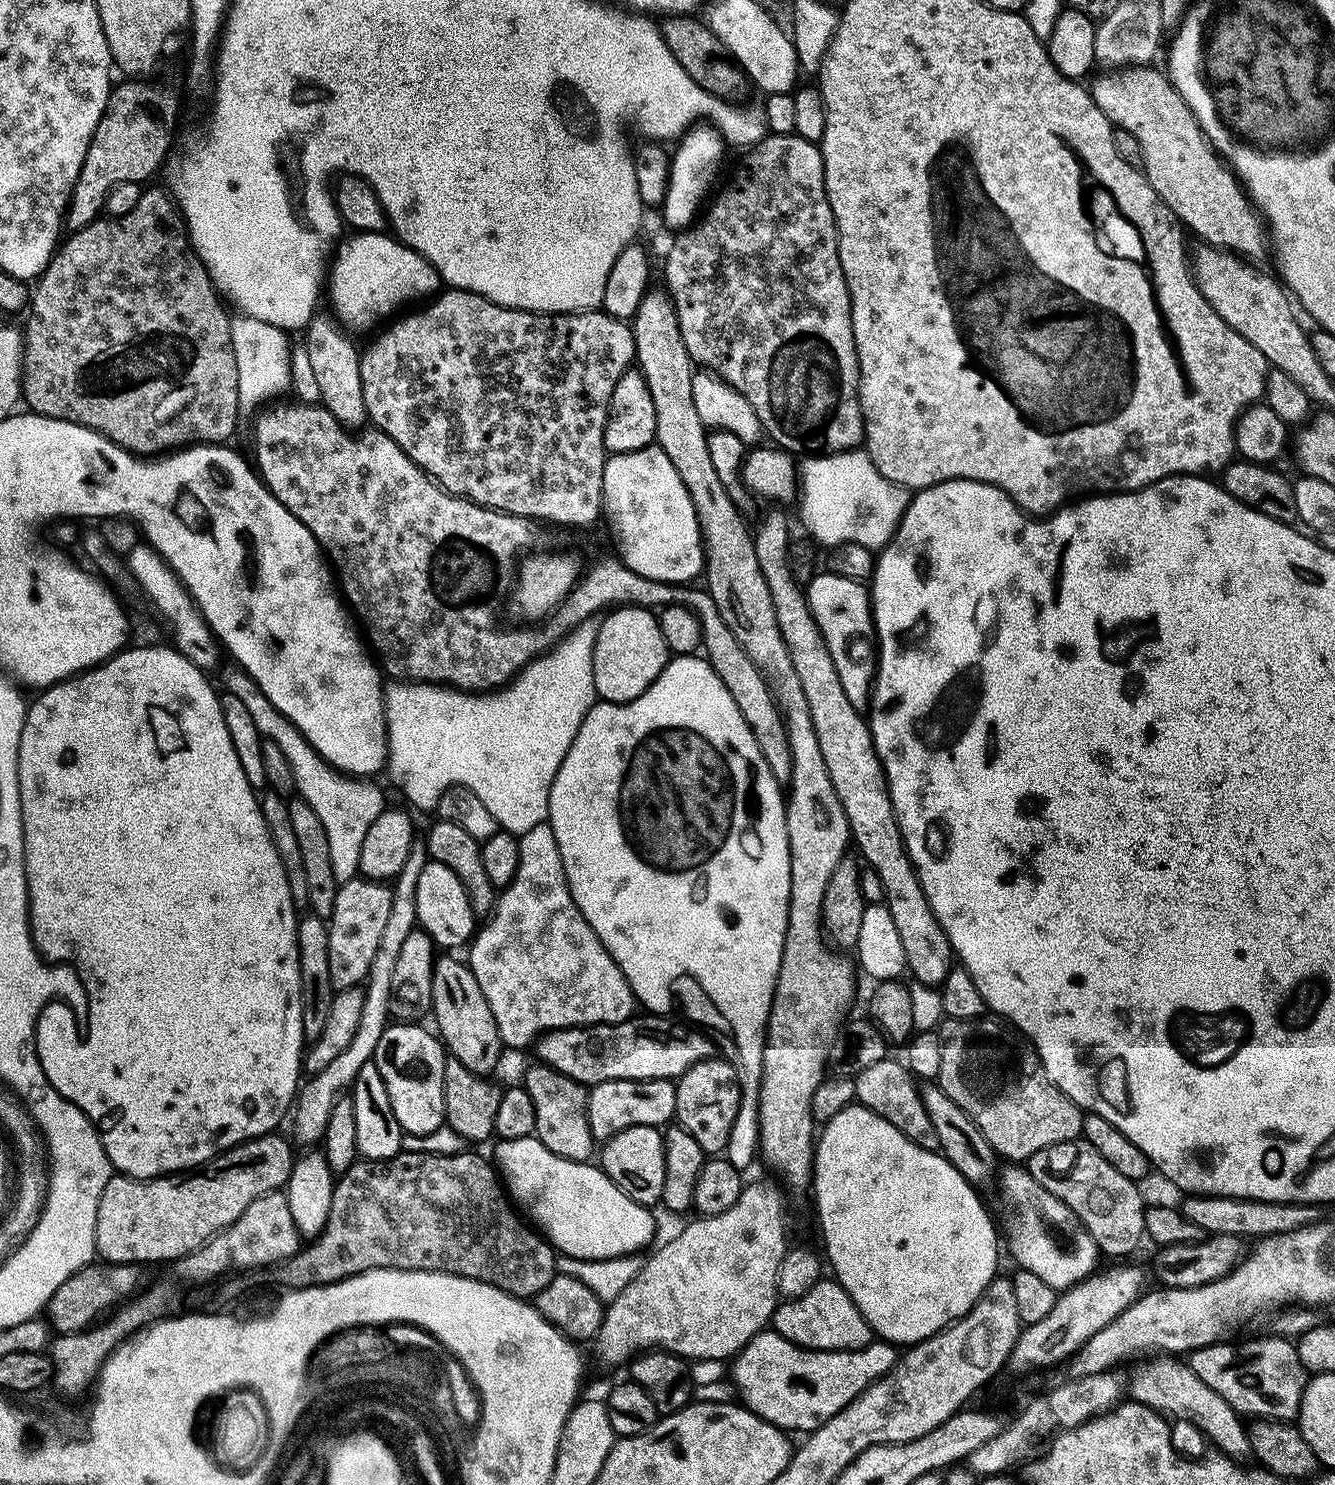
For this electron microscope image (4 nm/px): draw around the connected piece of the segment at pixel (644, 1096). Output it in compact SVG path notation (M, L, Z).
M615 1080L595 1085L588 1094L590 1130L598 1142L613 1140L634 1126L667 1129L676 1120L678 1094L671 1080Z

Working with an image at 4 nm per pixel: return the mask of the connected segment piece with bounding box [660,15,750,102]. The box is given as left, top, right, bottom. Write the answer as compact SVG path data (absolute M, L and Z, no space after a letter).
M691 15L667 17L661 23L660 29L664 41L670 47L671 53L678 59L679 65L686 70L694 82L702 86L707 93L716 96L725 102L739 101L739 97L750 88L750 82L743 69L732 63L724 51L724 44L711 28L701 19Z

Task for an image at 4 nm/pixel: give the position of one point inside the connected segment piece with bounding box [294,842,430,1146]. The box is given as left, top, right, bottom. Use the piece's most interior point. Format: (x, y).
(316, 1100)

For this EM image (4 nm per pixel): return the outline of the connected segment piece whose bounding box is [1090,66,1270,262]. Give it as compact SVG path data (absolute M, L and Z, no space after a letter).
M1147 66L1105 71L1105 76L1090 84L1092 101L1112 125L1138 138L1145 152L1142 171L1154 186L1159 203L1170 209L1189 233L1201 236L1205 245L1257 262L1270 252L1265 221L1236 173L1208 143L1180 91L1163 71L1154 69Z

